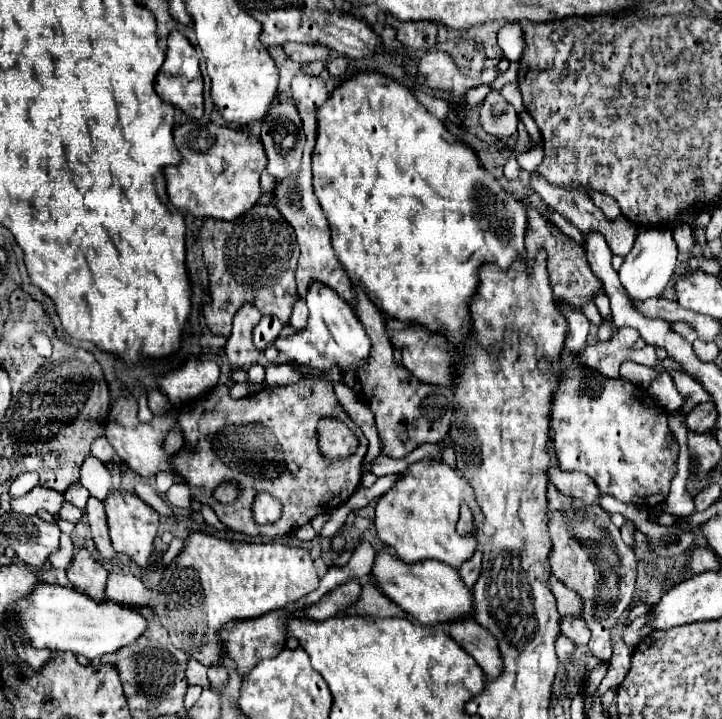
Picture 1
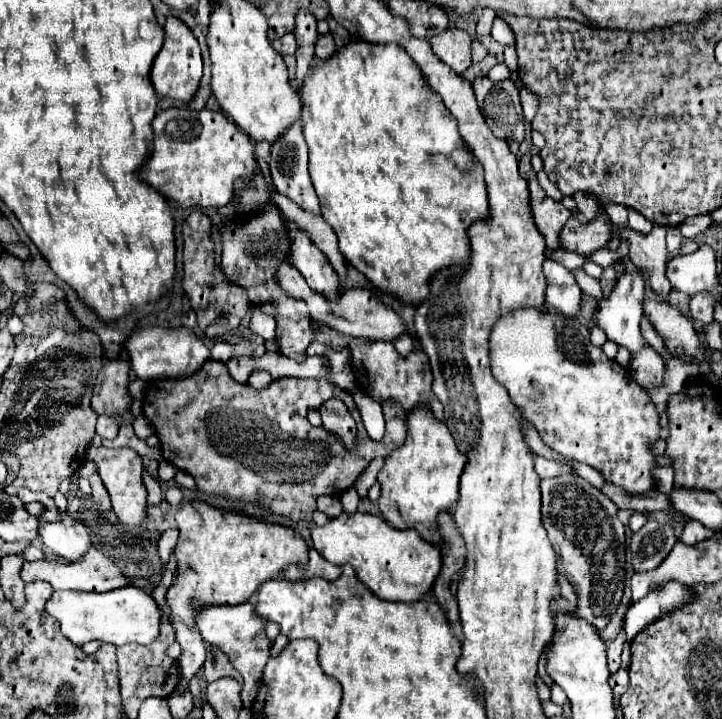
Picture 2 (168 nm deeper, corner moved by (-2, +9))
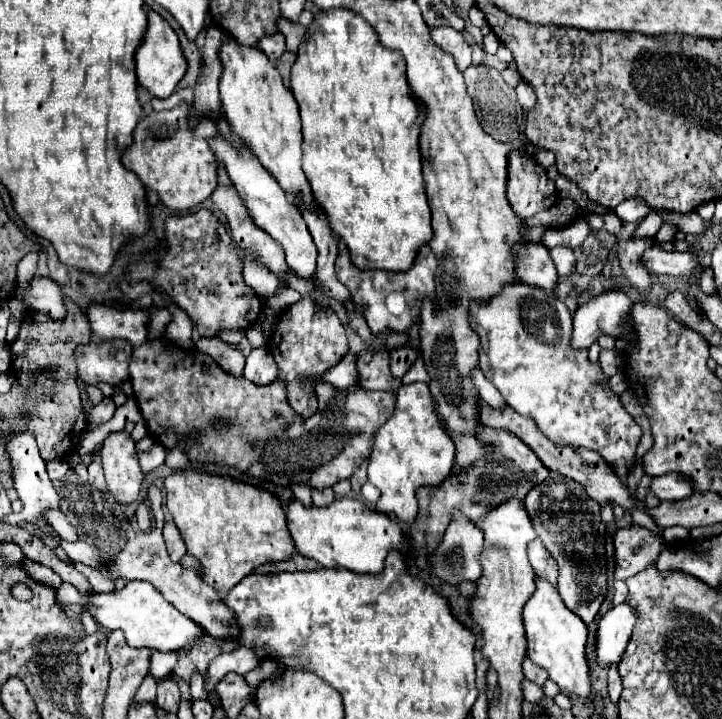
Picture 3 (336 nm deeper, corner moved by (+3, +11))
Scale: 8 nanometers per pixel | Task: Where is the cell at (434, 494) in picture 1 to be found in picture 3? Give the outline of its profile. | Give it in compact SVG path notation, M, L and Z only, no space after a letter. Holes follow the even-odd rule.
M407 384L397 390L397 406L393 416L379 428L369 458L369 482L379 488L381 498L377 510L393 514L403 524L415 524L417 490L423 486L441 486L455 464L455 442L447 432L427 384Z

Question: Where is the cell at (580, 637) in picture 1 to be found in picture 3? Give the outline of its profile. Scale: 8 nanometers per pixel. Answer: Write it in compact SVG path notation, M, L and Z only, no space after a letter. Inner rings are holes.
M535 540L529 544L529 562L533 564L533 568L537 570L537 574L541 574L541 578L549 580L553 586L557 586L557 562L553 560L553 556L545 550L545 546L541 544L541 540Z

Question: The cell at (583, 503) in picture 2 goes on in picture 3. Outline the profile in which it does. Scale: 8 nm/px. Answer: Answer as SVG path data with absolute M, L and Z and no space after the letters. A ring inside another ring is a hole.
M553 472L549 480L543 480L529 490L525 496L525 508L529 510L537 536L559 564L557 592L571 612L575 612L585 624L591 624L607 594L607 524L601 520L601 506L587 496L581 484Z

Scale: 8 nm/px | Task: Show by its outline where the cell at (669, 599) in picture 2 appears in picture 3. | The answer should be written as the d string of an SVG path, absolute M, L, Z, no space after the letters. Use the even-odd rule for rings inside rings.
M627 602L613 606L601 620L597 628L597 660L601 666L611 666L619 662L621 652L625 652L631 638L633 626L637 622L637 610Z

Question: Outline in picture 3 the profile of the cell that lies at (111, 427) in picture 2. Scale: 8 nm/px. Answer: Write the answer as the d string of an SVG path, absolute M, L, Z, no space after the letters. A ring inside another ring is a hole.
M105 398L105 402L97 404L95 410L87 417L87 427L93 428L107 422L107 420L111 420L113 412L115 412L115 404L111 402L111 398Z

